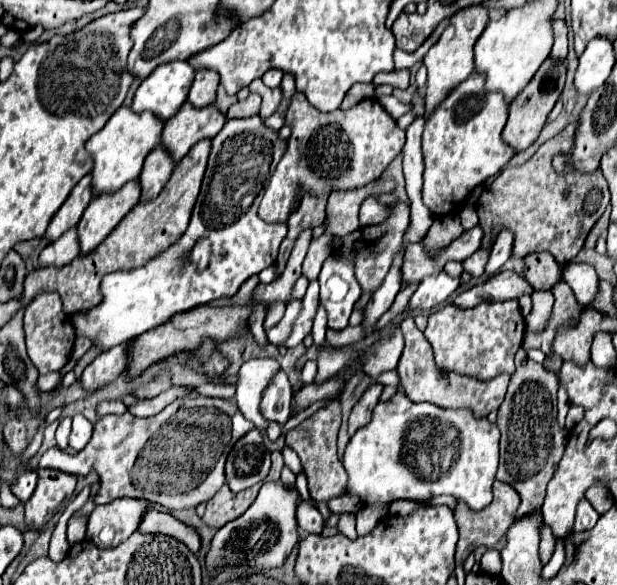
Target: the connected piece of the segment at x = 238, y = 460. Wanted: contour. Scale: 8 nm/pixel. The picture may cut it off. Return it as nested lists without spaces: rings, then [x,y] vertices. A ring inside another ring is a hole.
[[[257,429],[243,435],[227,455],[225,477],[233,493],[253,487],[263,481],[271,467],[271,453],[267,451],[263,437]]]

